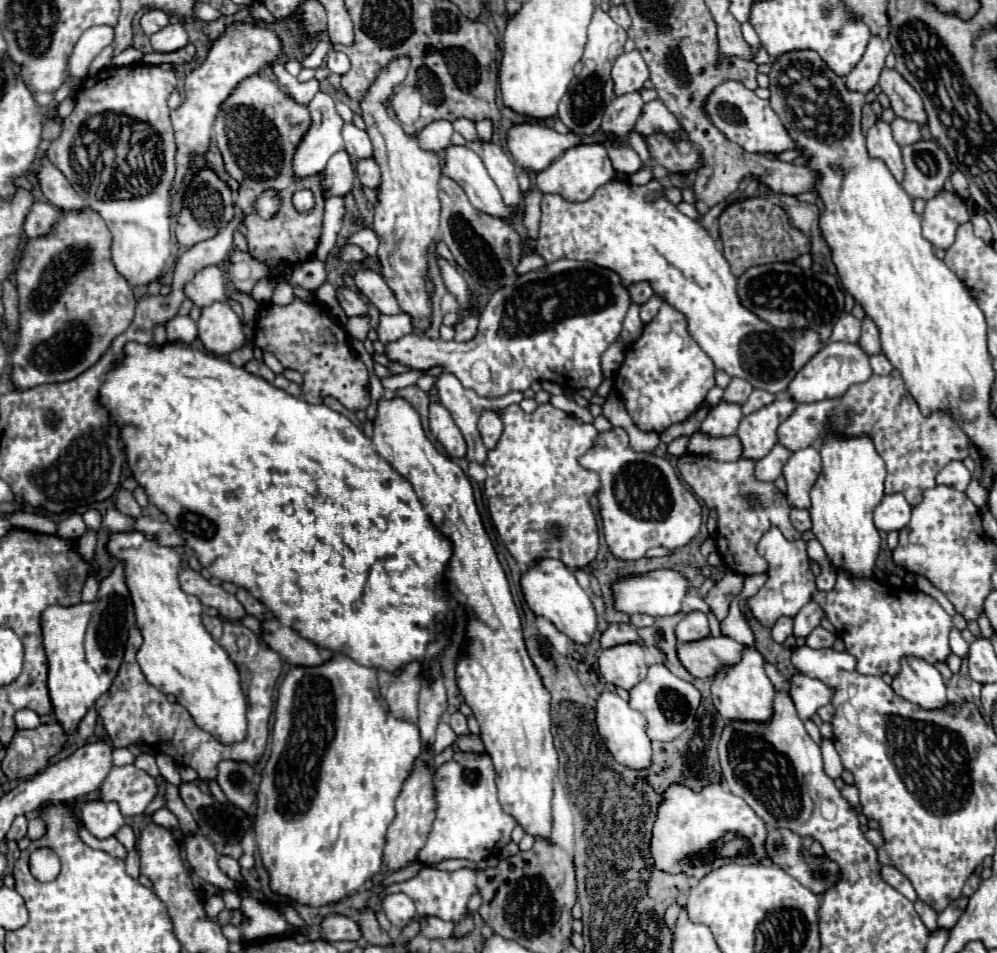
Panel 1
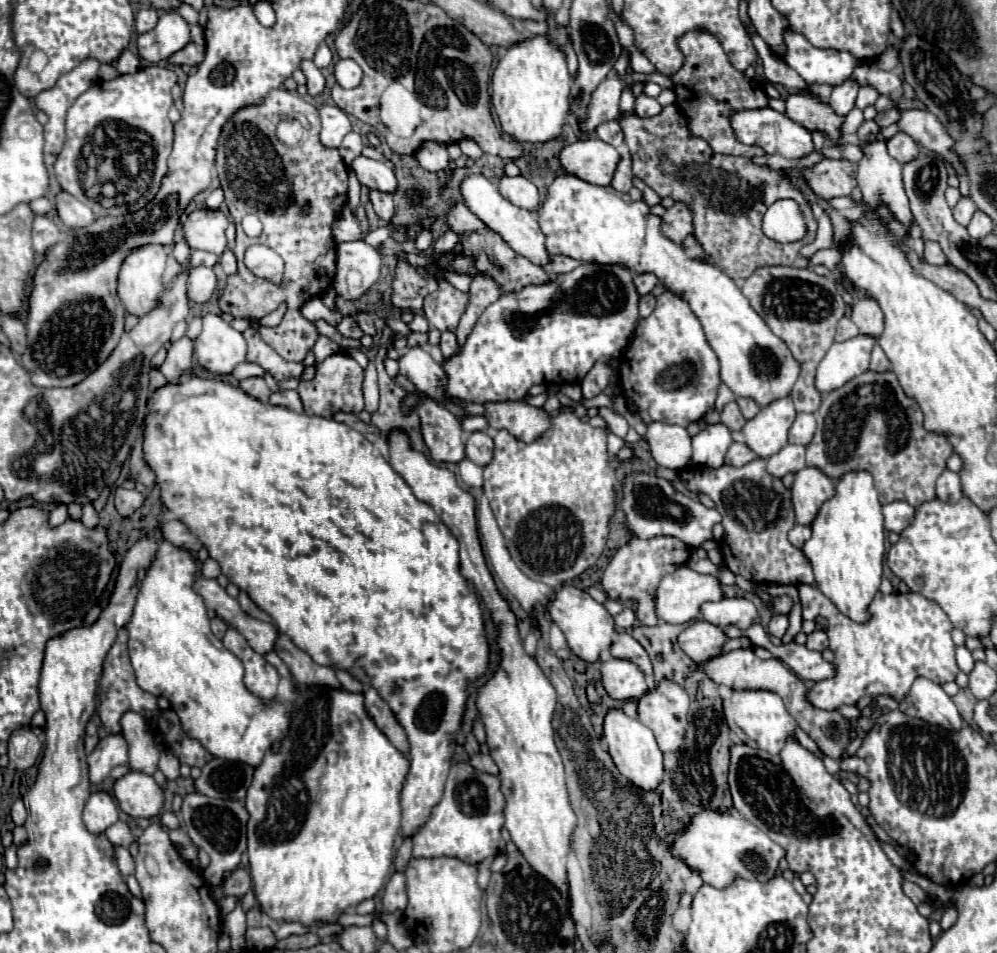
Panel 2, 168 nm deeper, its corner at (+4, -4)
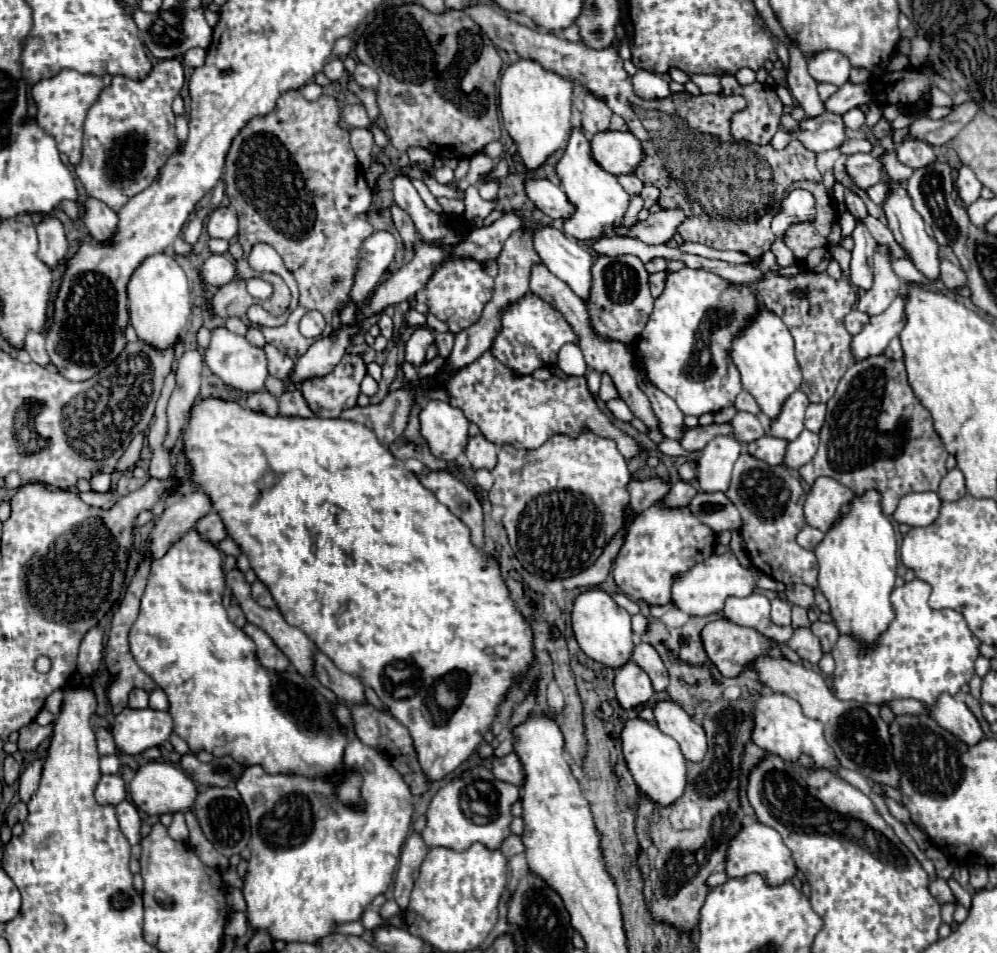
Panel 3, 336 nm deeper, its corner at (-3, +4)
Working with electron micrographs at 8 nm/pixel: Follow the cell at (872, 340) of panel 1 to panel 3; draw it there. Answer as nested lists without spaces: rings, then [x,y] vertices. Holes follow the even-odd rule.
[[[876,245],[874,249],[874,285],[858,299],[858,309],[868,315],[878,315],[900,295],[900,279],[890,267],[892,253],[888,245]]]

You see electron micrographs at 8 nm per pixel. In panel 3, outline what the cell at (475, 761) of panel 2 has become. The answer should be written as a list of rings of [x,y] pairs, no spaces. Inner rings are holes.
[[[510,753],[510,755],[500,757],[500,759],[494,757],[492,759],[492,771],[504,783],[510,783],[516,787],[524,785],[524,769],[522,769],[522,763],[520,763],[516,753]]]

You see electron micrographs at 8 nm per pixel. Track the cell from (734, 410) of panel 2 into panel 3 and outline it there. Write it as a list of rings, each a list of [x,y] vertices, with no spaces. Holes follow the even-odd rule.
[[[738,411],[734,415],[734,419],[730,421],[732,425],[732,435],[736,441],[740,443],[752,443],[760,437],[766,435],[766,429],[764,429],[764,423],[760,421],[760,417],[752,415],[752,413],[744,413],[744,411]]]

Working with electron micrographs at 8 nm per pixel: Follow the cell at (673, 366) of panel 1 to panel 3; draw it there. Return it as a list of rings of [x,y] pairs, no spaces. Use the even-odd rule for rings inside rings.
[[[680,269],[668,273],[664,291],[654,301],[654,311],[634,343],[634,357],[638,365],[646,371],[646,377],[668,397],[676,401],[684,415],[700,417],[704,413],[716,413],[734,403],[736,395],[742,391],[740,373],[730,367],[732,339],[746,329],[748,321],[758,313],[758,293],[754,287],[730,283],[704,269]]]

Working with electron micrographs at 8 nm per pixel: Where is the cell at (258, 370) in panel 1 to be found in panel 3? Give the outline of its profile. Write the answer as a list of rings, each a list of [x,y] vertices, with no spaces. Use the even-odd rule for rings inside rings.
[[[266,391],[248,395],[246,407],[252,409],[252,411],[260,411],[260,413],[264,413],[264,415],[270,415],[270,417],[276,417],[276,415],[278,415],[278,401],[276,401],[274,395],[270,395],[270,393],[266,393]]]

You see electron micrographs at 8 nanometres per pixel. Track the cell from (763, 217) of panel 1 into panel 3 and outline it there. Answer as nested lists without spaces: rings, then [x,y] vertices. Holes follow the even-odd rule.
[[[470,5],[466,13],[484,29],[496,47],[536,61],[564,79],[578,81],[626,121],[646,151],[646,159],[634,175],[642,183],[652,183],[660,189],[660,209],[680,209],[684,213],[686,219],[678,227],[684,241],[704,243],[720,251],[732,249],[760,255],[770,249],[770,221],[780,211],[782,199],[794,189],[806,189],[816,199],[816,219],[812,223],[792,223],[784,233],[784,243],[798,261],[804,261],[814,247],[828,245],[828,235],[838,221],[838,211],[816,169],[816,153],[808,151],[798,139],[792,139],[782,151],[776,151],[770,143],[752,145],[750,149],[750,143],[736,141],[730,133],[730,119],[736,111],[746,109],[744,97],[674,93],[670,95],[672,99],[666,97],[656,103],[644,101],[634,95],[630,75],[622,69],[622,59],[614,47],[592,49],[546,31],[528,29],[488,5]]]

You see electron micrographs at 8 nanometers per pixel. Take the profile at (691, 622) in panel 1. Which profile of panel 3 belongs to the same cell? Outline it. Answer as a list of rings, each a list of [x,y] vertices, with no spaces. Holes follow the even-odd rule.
[[[718,619],[708,623],[704,627],[702,639],[704,639],[704,647],[710,661],[720,669],[724,677],[738,677],[746,671],[752,671],[752,665],[762,657],[784,657],[780,651],[780,643],[764,637],[762,633],[750,627],[740,627],[736,623],[730,623],[728,619]]]

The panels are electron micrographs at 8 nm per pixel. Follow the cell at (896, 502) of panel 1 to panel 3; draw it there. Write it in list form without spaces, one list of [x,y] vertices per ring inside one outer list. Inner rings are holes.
[[[932,491],[910,493],[900,499],[898,509],[894,511],[894,519],[910,527],[926,527],[938,517],[940,505],[942,505],[940,497]]]

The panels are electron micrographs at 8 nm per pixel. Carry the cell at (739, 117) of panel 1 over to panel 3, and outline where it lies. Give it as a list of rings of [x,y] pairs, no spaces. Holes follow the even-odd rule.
[[[828,111],[820,117],[804,119],[804,121],[794,121],[786,113],[786,115],[782,115],[782,127],[794,131],[796,137],[802,141],[802,145],[814,153],[838,149],[848,139],[842,117],[828,113]]]

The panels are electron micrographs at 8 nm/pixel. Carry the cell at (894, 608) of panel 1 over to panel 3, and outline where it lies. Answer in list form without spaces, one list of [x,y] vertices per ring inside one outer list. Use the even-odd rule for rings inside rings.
[[[920,579],[904,583],[892,591],[896,619],[878,639],[872,653],[860,657],[858,641],[840,635],[832,657],[836,671],[832,675],[832,691],[844,701],[886,705],[892,699],[918,699],[924,705],[934,705],[942,693],[956,695],[974,675],[974,661],[980,655],[980,639],[968,629],[964,617],[952,609],[936,611],[928,605],[932,587]]]

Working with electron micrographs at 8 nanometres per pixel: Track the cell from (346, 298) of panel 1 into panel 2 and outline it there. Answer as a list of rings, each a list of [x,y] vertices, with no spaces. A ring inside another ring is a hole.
[[[363,311],[355,313],[355,321],[357,321],[357,323],[359,323],[359,327],[363,329],[363,333],[367,333],[367,335],[375,335],[375,327],[373,327],[373,317],[371,317],[369,313],[363,313]]]

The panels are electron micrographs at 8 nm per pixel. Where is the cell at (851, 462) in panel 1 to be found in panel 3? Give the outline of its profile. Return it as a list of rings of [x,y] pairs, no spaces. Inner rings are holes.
[[[868,491],[864,497],[854,497],[816,547],[816,557],[820,565],[818,587],[830,603],[834,625],[840,635],[852,635],[860,643],[860,655],[870,653],[894,619],[890,593],[894,591],[898,565],[894,529],[880,509],[880,493]]]

